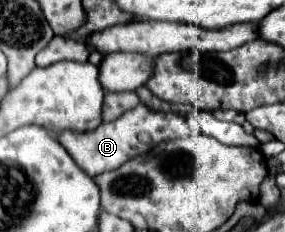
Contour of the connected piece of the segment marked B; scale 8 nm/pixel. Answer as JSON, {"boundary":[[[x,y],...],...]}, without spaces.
{"boundary":[[[139,104],[133,110],[121,114],[117,120],[99,124],[95,130],[87,130],[87,132],[63,130],[57,134],[57,142],[69,152],[69,156],[77,162],[77,166],[93,178],[105,170],[119,168],[125,160],[139,156],[141,152],[147,152],[149,148],[153,148],[153,144],[159,144],[161,140],[187,136],[187,134],[189,128],[183,116],[173,112],[155,112]]]}

